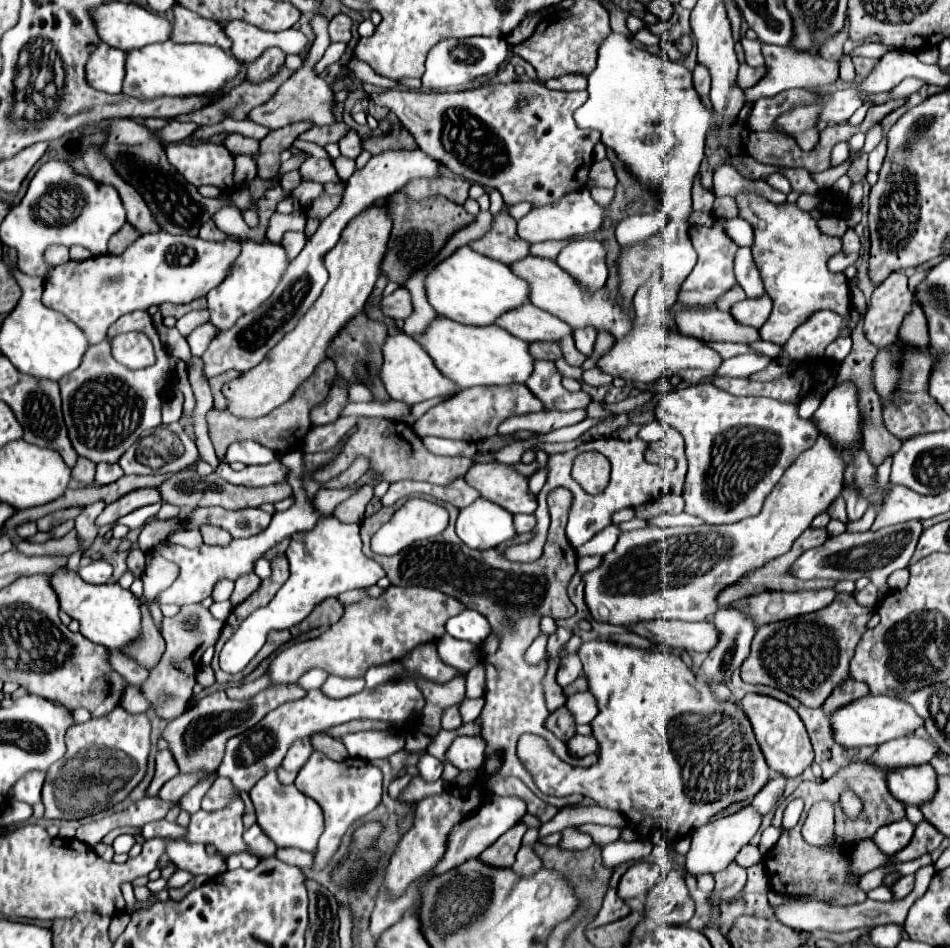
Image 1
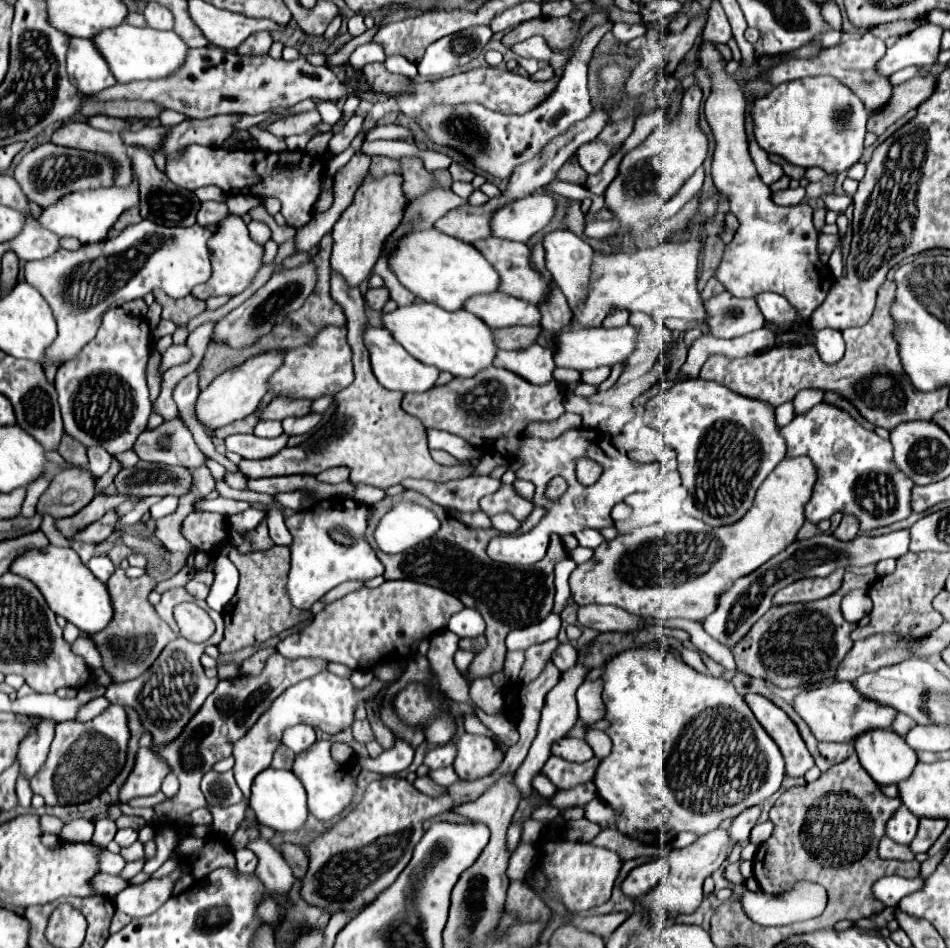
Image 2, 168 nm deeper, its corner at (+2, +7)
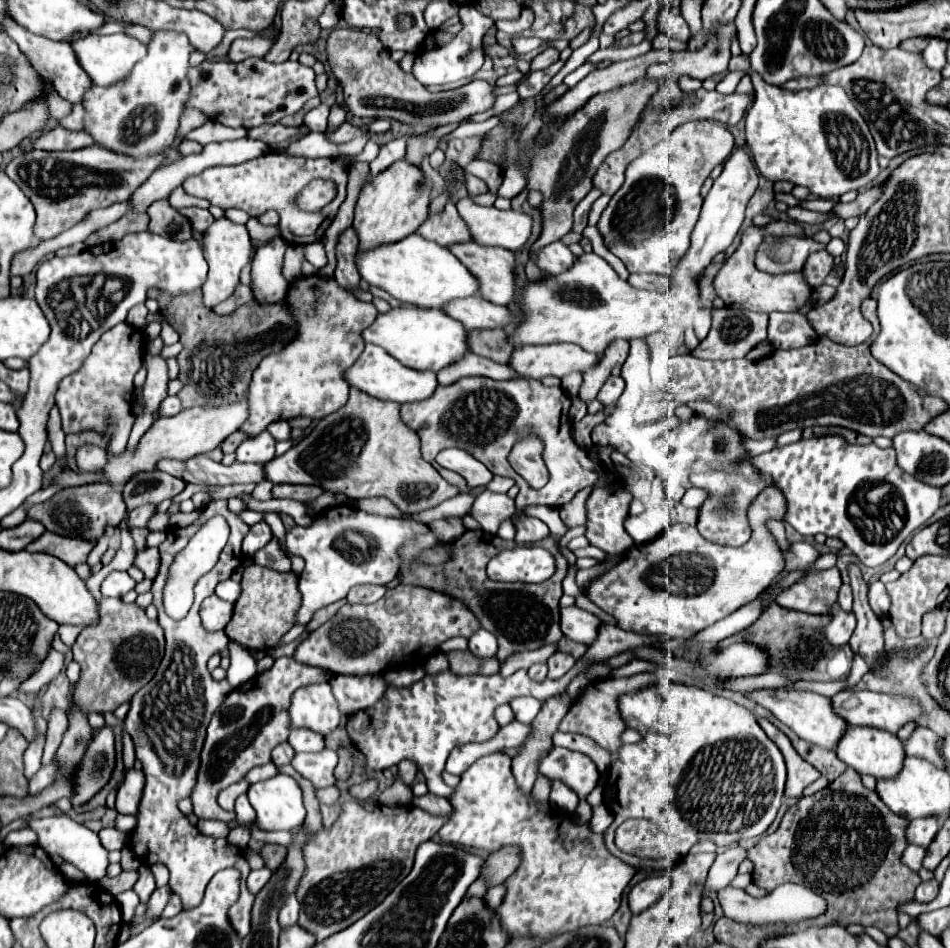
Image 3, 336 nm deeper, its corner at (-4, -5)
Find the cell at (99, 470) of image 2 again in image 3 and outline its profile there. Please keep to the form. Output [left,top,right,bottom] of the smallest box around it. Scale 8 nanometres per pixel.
[76,445,106,471]

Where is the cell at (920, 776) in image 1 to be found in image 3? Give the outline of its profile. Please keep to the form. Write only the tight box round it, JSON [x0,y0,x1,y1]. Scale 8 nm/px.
[836,727,904,777]

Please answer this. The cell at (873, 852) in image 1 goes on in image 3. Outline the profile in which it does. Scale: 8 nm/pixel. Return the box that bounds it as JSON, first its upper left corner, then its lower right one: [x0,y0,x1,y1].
[902,845,926,871]

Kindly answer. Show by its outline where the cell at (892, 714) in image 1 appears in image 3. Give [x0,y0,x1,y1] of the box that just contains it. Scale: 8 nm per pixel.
[746,689,846,749]

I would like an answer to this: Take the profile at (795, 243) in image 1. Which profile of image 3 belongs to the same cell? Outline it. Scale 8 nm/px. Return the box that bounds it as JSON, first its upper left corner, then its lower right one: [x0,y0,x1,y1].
[714,221,812,313]

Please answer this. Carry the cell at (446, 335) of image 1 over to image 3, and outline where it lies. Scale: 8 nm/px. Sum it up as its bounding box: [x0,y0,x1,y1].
[364,305,468,371]

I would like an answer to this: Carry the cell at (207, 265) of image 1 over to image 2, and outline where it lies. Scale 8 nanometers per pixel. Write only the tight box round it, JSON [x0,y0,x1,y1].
[24,219,212,363]

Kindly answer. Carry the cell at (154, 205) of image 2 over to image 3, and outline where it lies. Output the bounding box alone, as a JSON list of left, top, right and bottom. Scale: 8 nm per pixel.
[148,199,192,241]

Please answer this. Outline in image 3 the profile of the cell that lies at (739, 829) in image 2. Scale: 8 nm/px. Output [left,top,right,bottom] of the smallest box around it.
[704,845,746,893]

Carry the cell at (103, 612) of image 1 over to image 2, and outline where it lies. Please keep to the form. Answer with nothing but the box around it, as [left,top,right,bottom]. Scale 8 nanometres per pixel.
[10,545,114,635]

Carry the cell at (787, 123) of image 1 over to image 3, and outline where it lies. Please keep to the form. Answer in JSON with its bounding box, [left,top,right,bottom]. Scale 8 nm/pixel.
[728,55,880,199]

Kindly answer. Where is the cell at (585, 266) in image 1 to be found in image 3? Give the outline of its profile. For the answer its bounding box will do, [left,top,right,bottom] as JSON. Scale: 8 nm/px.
[536,241,576,275]

